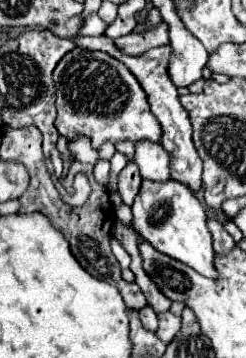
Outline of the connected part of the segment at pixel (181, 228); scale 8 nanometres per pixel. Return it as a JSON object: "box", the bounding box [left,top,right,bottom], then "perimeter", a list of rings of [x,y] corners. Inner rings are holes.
{"box":[132,181,218,279],"perimeter":[[[142,181],[142,189],[136,195],[132,213],[134,213],[134,219],[132,219],[134,229],[156,251],[162,251],[164,255],[178,259],[180,263],[192,267],[204,277],[218,279],[218,271],[214,267],[216,253],[212,247],[212,235],[206,227],[206,211],[186,185],[178,181],[166,181],[166,183]]]}

